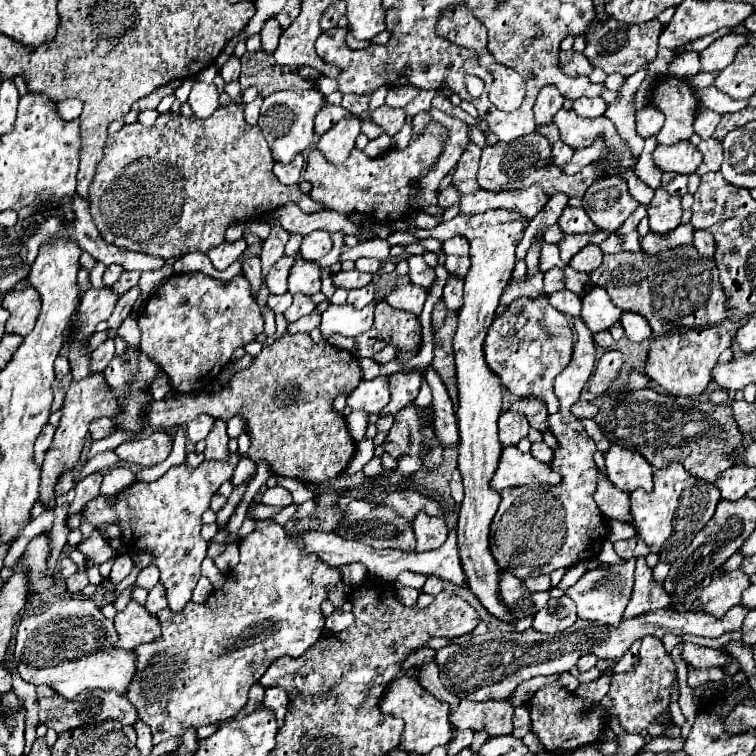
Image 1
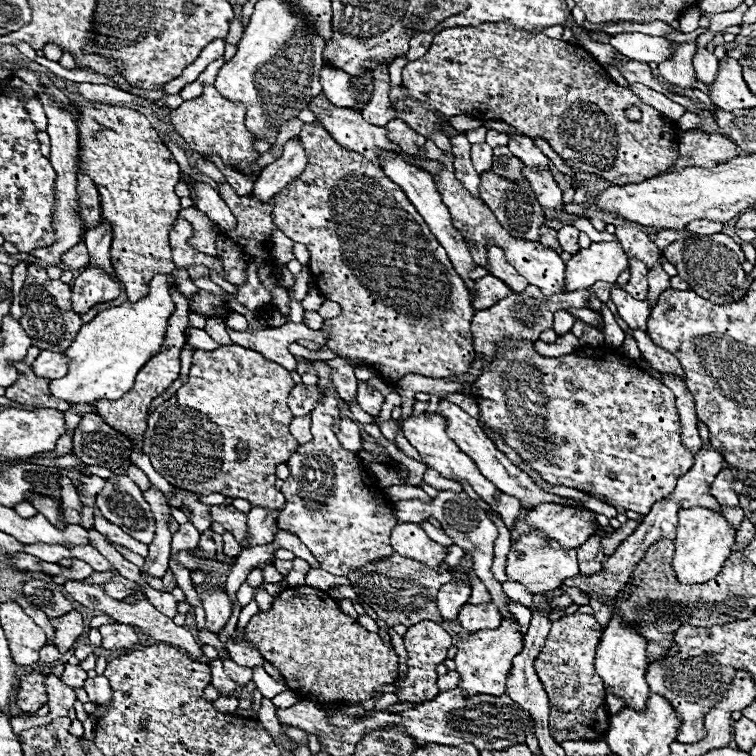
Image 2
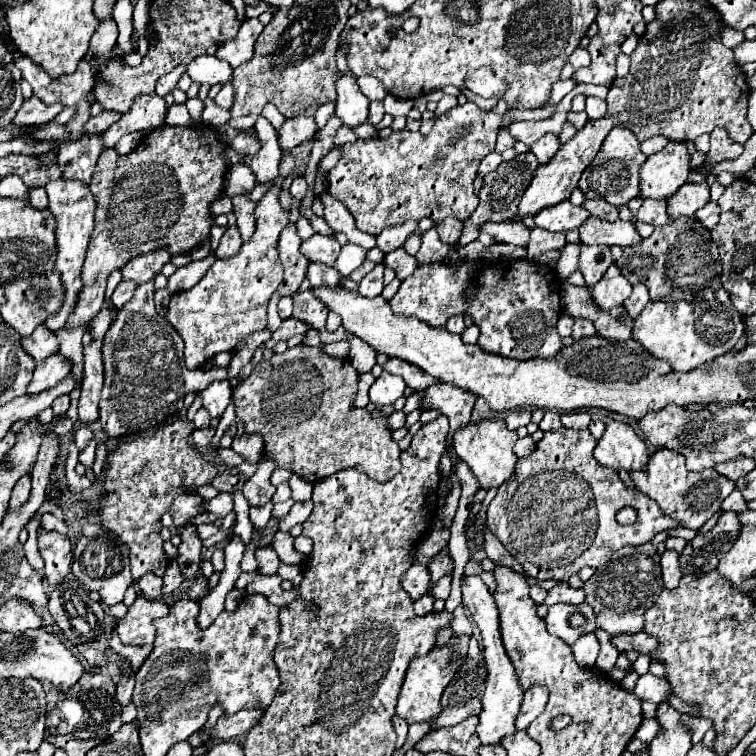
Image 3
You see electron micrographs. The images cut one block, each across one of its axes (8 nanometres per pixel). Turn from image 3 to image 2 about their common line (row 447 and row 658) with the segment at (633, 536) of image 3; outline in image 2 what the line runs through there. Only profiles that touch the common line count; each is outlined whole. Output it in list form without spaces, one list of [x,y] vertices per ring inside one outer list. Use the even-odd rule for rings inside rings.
[[[590,614],[562,616],[550,628],[546,644],[538,654],[534,668],[550,696],[550,730],[554,740],[596,740],[610,724],[604,704],[604,682],[594,672],[594,654],[600,642],[600,624]]]

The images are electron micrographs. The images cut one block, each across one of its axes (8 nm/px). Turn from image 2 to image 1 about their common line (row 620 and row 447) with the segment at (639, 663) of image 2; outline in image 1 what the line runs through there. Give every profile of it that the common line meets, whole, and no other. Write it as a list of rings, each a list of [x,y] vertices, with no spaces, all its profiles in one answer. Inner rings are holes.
[[[612,444],[604,452],[604,458],[608,478],[616,488],[624,492],[634,492],[636,488],[644,488],[646,492],[652,490],[652,466],[640,454]]]

